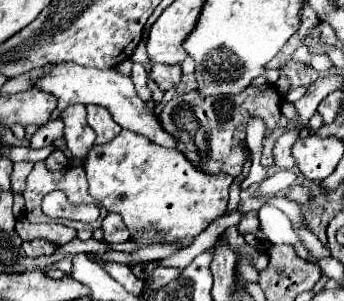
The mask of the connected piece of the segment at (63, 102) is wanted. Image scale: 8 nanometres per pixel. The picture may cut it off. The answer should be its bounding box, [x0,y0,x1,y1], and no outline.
[35,63,175,147]

